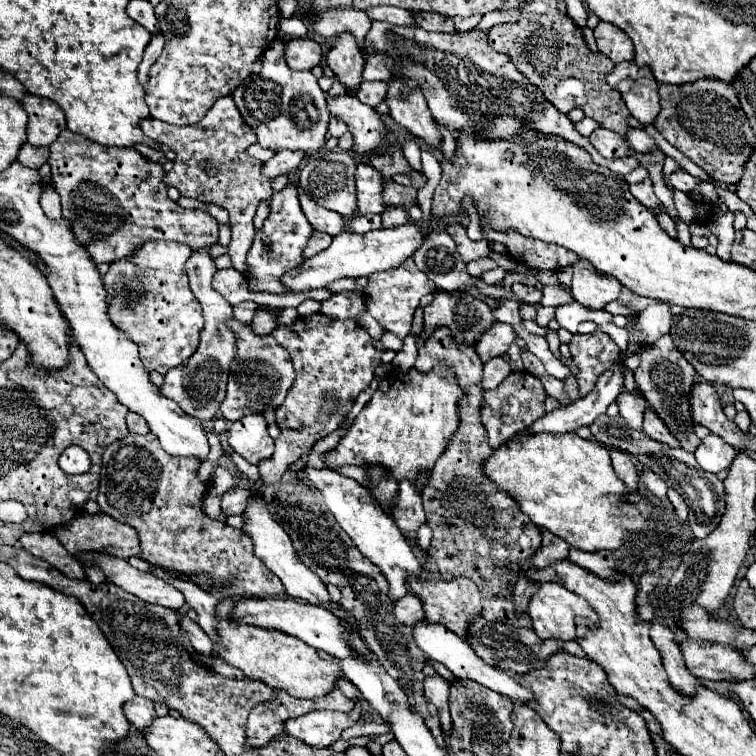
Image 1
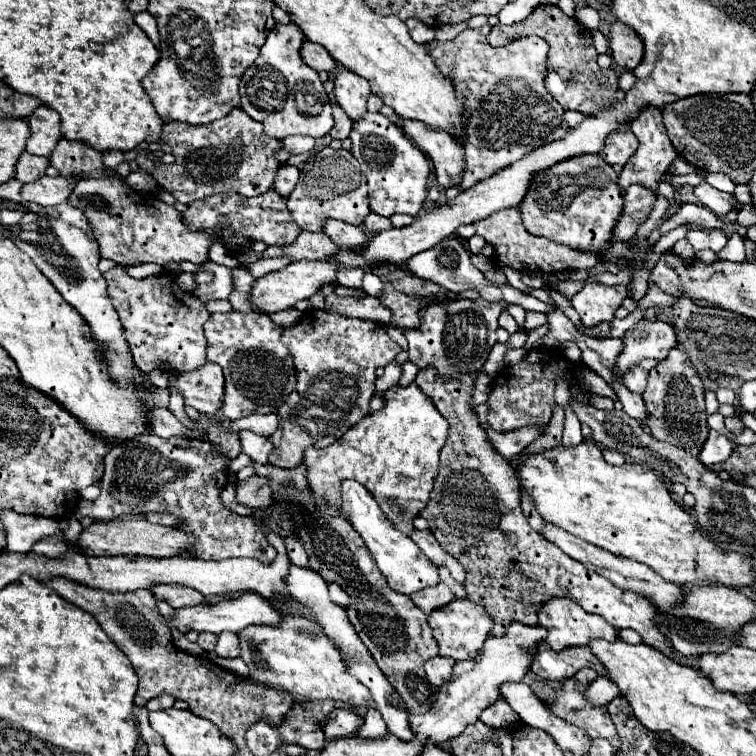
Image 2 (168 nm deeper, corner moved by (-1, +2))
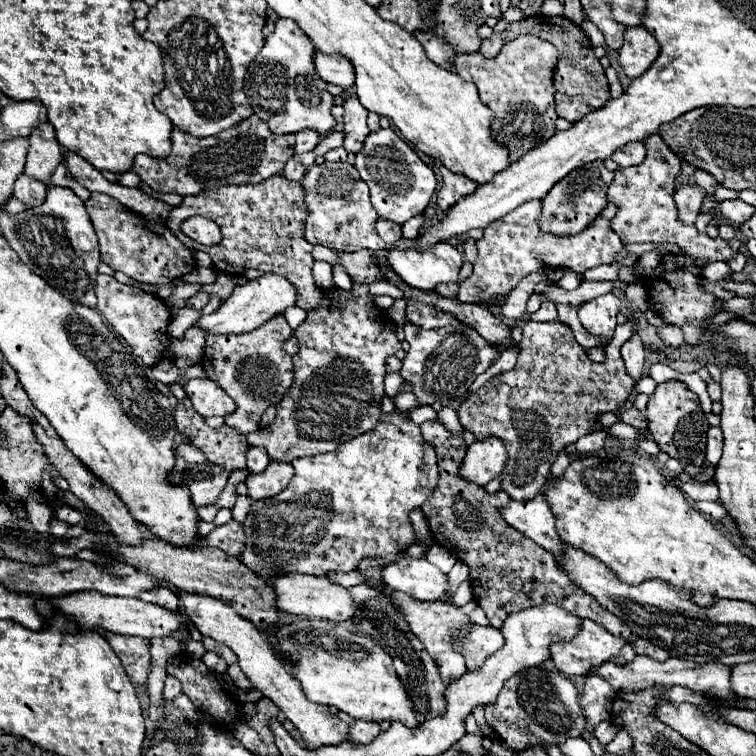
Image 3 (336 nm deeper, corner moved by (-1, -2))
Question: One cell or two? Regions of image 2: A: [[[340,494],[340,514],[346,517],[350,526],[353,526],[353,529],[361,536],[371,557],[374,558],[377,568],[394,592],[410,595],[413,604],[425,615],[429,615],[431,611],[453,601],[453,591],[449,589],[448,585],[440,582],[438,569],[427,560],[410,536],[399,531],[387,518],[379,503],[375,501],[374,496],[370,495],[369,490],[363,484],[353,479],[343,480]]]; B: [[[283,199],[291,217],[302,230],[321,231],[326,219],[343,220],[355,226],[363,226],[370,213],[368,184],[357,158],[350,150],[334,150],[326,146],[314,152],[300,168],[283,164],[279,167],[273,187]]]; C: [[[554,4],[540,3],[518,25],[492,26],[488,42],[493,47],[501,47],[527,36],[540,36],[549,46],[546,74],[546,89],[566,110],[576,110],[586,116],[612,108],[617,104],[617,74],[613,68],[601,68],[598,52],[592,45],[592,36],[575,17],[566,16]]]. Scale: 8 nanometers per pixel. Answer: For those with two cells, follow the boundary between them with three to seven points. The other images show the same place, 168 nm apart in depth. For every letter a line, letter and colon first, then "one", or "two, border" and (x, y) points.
A: two, border (439, 580), (434, 585), (418, 589), (409, 594)
B: two, border (299, 168), (299, 176), (295, 187), (286, 199)
C: one

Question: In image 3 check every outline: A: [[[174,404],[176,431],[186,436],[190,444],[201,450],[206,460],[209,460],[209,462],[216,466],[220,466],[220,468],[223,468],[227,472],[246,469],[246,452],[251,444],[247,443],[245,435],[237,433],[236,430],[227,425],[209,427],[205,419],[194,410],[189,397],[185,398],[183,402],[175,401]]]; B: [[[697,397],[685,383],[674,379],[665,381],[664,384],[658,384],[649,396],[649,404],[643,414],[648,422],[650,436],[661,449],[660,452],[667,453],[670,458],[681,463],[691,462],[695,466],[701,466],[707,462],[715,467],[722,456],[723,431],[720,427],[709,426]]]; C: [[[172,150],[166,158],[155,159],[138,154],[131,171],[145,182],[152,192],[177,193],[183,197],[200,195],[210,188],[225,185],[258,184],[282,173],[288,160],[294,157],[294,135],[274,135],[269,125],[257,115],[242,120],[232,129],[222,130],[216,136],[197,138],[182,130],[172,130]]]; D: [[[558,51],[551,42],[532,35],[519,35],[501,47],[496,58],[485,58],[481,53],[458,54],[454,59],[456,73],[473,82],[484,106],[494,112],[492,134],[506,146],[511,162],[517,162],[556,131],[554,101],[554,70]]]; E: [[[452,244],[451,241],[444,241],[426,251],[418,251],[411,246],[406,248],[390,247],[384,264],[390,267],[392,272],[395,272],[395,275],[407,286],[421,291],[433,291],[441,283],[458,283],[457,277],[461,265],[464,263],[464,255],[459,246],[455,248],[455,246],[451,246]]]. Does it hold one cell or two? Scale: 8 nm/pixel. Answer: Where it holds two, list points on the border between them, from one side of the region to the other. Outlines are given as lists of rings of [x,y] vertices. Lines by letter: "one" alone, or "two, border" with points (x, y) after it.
A: one
B: two, border (709, 426), (705, 432), (706, 461)
C: one
D: one
E: one

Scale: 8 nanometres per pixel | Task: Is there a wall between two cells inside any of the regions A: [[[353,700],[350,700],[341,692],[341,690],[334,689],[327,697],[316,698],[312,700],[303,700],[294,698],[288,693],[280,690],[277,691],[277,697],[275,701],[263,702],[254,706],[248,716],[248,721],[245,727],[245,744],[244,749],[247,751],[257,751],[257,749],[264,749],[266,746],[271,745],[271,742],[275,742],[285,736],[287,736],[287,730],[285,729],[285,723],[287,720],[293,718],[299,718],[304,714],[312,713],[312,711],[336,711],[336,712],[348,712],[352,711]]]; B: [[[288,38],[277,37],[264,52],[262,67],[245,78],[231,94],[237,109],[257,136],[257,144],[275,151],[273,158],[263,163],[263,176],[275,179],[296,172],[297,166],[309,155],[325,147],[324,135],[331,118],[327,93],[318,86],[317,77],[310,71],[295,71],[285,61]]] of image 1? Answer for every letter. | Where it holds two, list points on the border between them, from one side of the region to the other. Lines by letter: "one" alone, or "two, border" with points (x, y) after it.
A: one
B: two, border (275, 151), (284, 148), (299, 149), (308, 155)

